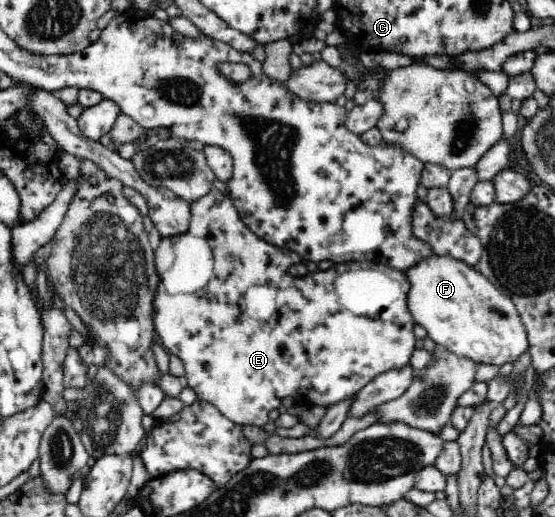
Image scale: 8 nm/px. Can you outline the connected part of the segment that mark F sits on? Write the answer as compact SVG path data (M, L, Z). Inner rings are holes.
M432 254L405 270L410 288L407 307L414 322L427 330L436 344L477 363L502 365L528 351L527 332L516 305L478 269L450 256Z

